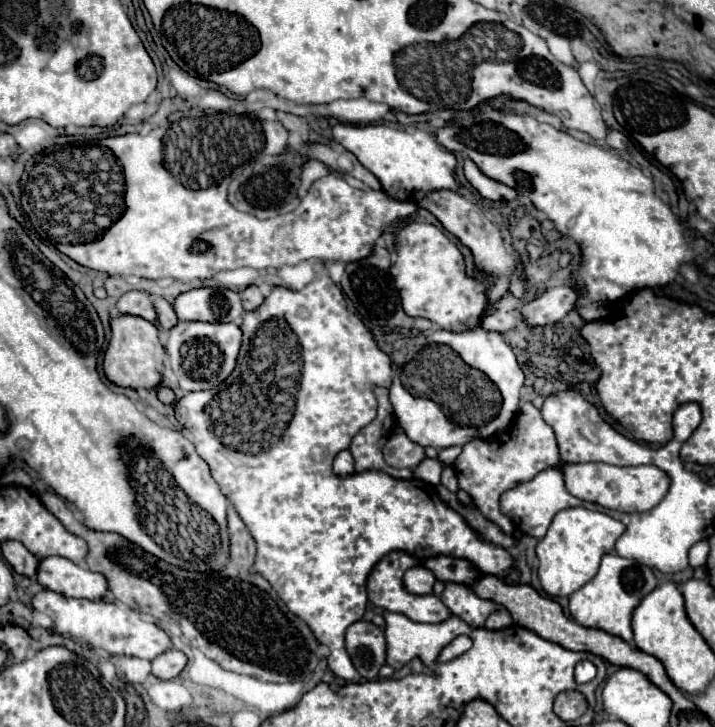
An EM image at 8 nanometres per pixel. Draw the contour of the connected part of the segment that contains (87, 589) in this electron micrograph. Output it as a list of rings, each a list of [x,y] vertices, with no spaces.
[[[65,557],[41,559],[37,581],[65,597],[103,599],[109,591],[107,579],[101,573],[83,569]]]

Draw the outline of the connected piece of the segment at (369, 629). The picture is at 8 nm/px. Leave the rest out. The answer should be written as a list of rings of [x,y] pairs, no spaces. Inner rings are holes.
[[[357,621],[347,629],[345,643],[347,653],[359,675],[367,681],[377,679],[379,669],[385,665],[387,653],[383,631],[369,621]]]

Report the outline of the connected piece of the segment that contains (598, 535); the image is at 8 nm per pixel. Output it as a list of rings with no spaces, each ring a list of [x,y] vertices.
[[[571,507],[559,511],[543,539],[537,543],[539,561],[539,581],[547,595],[569,597],[581,589],[599,571],[599,561],[605,553],[613,553],[615,541],[625,531],[625,525],[601,511],[591,511],[585,507]]]

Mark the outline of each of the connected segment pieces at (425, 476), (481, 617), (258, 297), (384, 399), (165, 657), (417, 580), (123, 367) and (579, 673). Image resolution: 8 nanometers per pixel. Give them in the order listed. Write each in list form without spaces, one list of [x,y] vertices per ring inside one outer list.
[[[425,459],[417,469],[415,469],[415,477],[431,483],[431,485],[439,485],[439,477],[443,473],[443,465],[437,459]]]
[[[459,583],[446,584],[444,592],[439,596],[441,601],[449,607],[449,611],[461,617],[471,629],[479,629],[485,625],[485,619],[499,609],[501,605],[489,599],[481,599],[469,585]]]
[[[251,285],[251,287],[247,287],[247,289],[243,289],[241,293],[241,299],[243,299],[243,307],[245,307],[245,311],[255,311],[261,303],[263,303],[263,293],[261,293],[261,289],[257,287],[257,285]]]
[[[375,387],[373,393],[379,403],[377,417],[371,425],[361,429],[349,445],[349,451],[355,459],[355,471],[361,473],[369,469],[379,469],[397,479],[413,479],[413,469],[393,469],[383,459],[383,445],[391,433],[391,423],[395,423],[395,415],[389,403],[389,391],[385,387]]]
[[[171,649],[153,659],[153,675],[159,679],[175,679],[175,677],[179,677],[179,673],[183,671],[185,665],[187,665],[185,653]]]
[[[421,565],[411,567],[411,569],[405,573],[405,577],[403,577],[405,589],[407,589],[409,593],[413,593],[413,595],[433,593],[433,583],[435,583],[435,575],[433,575],[429,569],[421,567]]]
[[[119,315],[111,319],[111,341],[103,357],[103,371],[111,383],[131,389],[151,389],[161,383],[159,369],[163,369],[163,357],[165,349],[159,343],[159,331],[153,323],[135,315]]]
[[[583,659],[583,661],[579,661],[579,665],[575,667],[575,681],[579,681],[579,683],[587,683],[587,681],[595,679],[595,673],[597,673],[595,665],[593,665],[591,661]]]

